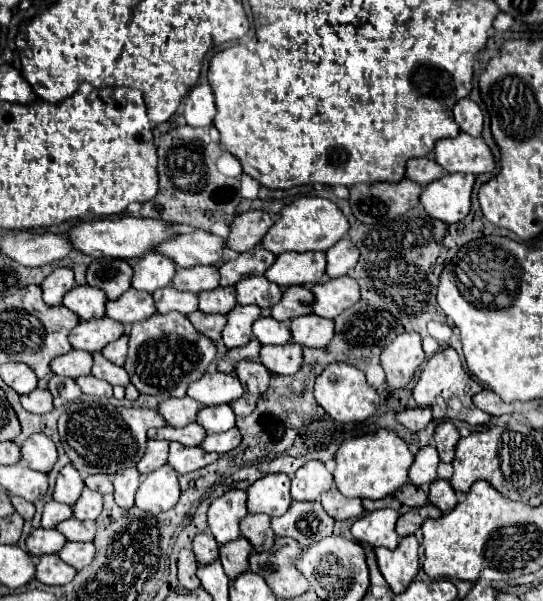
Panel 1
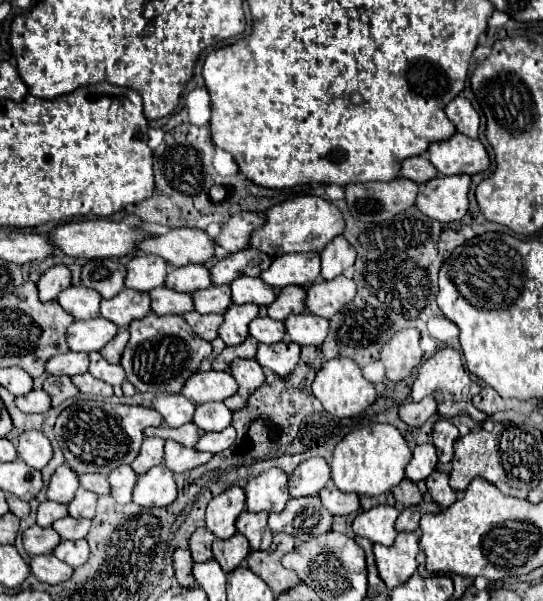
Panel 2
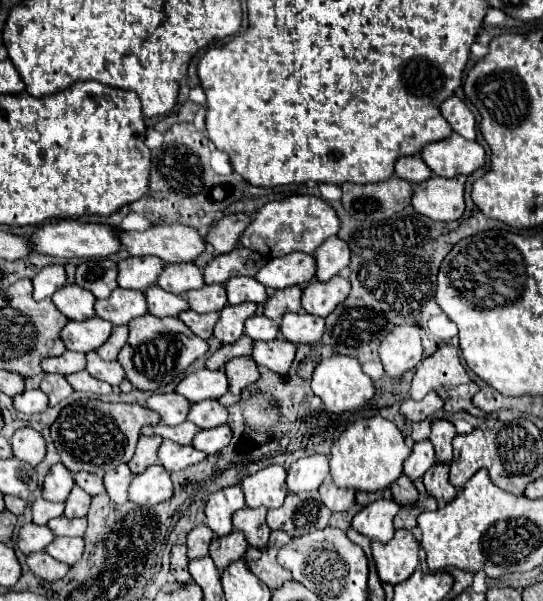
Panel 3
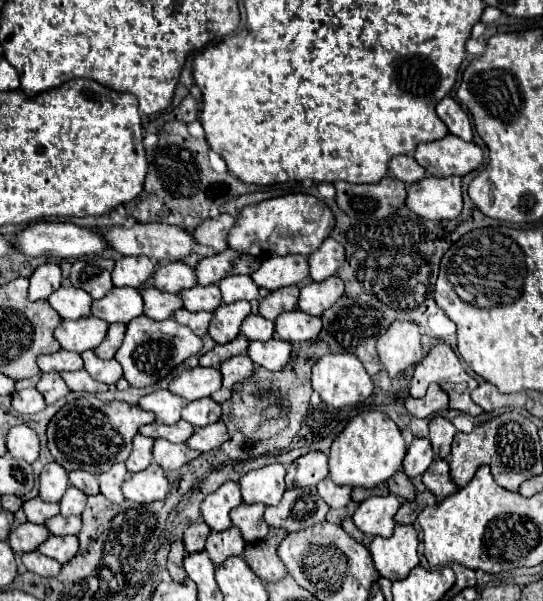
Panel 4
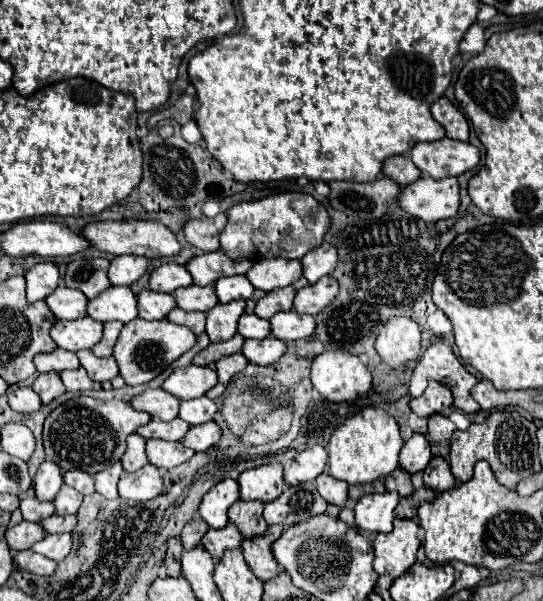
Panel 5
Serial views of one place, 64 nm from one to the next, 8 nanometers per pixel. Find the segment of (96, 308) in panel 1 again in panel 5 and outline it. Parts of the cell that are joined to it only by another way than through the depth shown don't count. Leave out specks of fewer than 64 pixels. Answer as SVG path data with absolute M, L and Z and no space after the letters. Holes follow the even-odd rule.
M58 286L46 298L46 304L54 312L56 318L60 318L60 320L76 320L76 318L86 316L88 298L82 296L80 290L72 290L68 286Z

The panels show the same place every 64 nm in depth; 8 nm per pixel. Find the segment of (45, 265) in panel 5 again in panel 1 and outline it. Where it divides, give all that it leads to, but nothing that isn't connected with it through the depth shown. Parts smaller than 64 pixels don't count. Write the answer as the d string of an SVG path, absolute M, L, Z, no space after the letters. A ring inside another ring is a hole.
M56 268L44 282L42 282L42 290L44 290L44 302L58 306L62 304L62 298L66 296L66 292L70 292L76 286L74 280L74 272L72 268Z

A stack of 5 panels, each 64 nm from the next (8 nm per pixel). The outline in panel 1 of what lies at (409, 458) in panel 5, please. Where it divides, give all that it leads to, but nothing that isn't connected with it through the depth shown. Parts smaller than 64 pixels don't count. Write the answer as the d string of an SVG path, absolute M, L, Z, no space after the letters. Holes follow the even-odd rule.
M426 446L420 448L420 452L414 458L414 464L408 472L410 482L416 486L422 484L432 484L436 480L436 466L438 466L440 458L438 458L438 450L434 446Z

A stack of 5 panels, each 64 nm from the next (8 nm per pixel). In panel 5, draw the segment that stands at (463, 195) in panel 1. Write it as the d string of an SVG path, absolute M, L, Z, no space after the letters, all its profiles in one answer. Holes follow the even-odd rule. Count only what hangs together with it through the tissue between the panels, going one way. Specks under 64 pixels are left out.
M422 176L416 182L404 186L400 194L400 206L426 222L452 218L460 208L460 184L456 178L432 180Z

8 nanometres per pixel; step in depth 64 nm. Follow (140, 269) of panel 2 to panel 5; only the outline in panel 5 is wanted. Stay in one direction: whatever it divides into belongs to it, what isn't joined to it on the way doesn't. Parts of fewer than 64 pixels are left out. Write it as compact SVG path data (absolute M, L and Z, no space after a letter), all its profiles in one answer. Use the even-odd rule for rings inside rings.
M116 256L110 264L108 278L112 286L132 286L148 272L150 260L144 256Z

